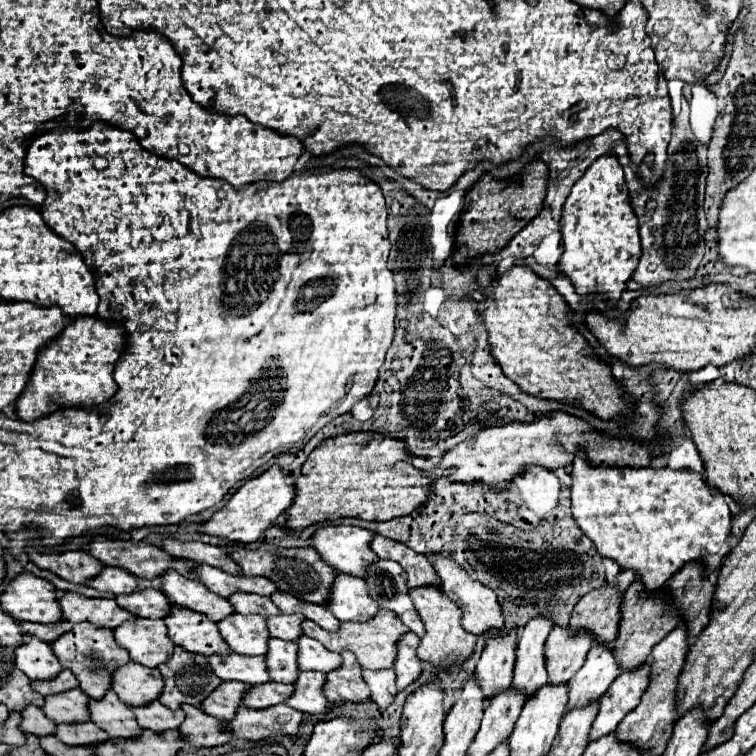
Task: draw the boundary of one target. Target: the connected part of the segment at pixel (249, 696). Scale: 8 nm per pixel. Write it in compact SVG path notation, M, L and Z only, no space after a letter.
M266 682L264 686L250 686L244 694L244 706L248 708L268 708L274 704L284 702L294 692L292 684L278 684L278 682Z

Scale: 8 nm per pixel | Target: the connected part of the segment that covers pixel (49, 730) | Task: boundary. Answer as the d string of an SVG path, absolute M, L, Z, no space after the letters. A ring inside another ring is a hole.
M26 706L24 710L20 710L22 722L20 722L20 730L24 730L24 734L36 734L36 736L48 736L54 734L56 724L52 720L48 720L44 716L44 712L36 706Z

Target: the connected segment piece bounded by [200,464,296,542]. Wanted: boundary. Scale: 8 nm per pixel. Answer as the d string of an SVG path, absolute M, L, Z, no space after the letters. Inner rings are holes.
M274 464L264 474L244 482L244 486L236 490L236 494L222 510L218 510L208 522L200 526L200 532L222 536L230 542L256 542L262 536L262 532L270 528L276 522L276 518L290 508L294 496L296 488L290 482L290 476L278 464Z

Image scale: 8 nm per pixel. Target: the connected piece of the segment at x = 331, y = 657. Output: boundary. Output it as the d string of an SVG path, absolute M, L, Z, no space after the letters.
M300 636L298 644L298 666L300 670L320 670L328 672L340 666L340 654L326 650L320 642L310 636Z

